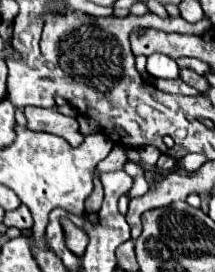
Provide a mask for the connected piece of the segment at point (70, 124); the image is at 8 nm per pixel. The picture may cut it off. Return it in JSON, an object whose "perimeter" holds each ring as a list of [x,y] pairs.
{"perimeter":[[[26,106],[24,115],[28,121],[28,129],[32,131],[46,131],[58,137],[64,137],[72,147],[78,147],[84,137],[78,131],[78,121],[74,117],[66,117],[58,111],[58,107],[41,108]]]}

